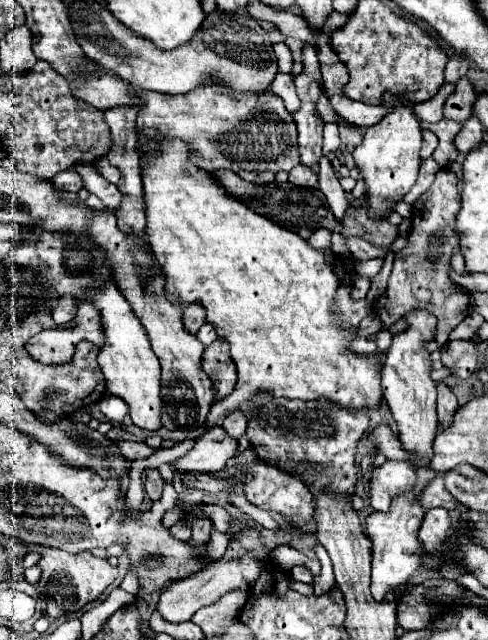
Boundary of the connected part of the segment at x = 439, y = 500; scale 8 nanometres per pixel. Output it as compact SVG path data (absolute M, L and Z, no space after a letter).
M438 475L434 481L430 481L430 485L424 489L422 497L420 497L420 505L424 509L434 509L434 507L444 507L448 511L452 511L458 501L446 491L444 487L444 481L442 481L442 475Z

